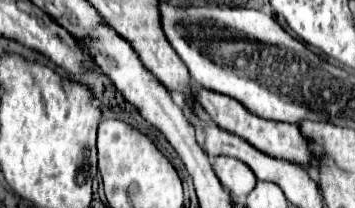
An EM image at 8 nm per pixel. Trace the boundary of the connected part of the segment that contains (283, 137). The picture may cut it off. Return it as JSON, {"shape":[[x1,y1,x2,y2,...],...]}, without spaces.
{"shape":[[195,90,197,102,203,106,203,110,209,114,209,118,219,126,225,128,227,132,233,132,237,136,241,136,243,140,249,140,249,144,253,144,255,148,259,148,261,152,275,156,275,158,283,158,295,164,301,164,303,168,311,166,311,150,307,140,301,136,297,124,285,124,285,122,271,122,271,120,263,120,255,114,251,114,245,106,241,106,237,100,223,96,223,94,215,94,211,90]]}

